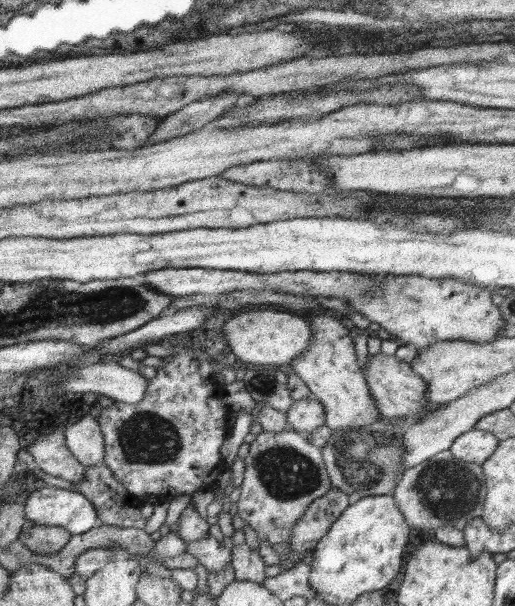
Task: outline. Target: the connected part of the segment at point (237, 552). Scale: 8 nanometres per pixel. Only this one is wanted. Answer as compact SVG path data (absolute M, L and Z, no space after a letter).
M247 543L234 545L231 550L231 563L235 579L262 584L265 578L265 564L260 554Z

